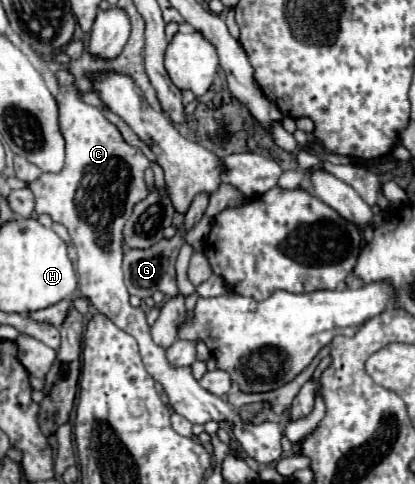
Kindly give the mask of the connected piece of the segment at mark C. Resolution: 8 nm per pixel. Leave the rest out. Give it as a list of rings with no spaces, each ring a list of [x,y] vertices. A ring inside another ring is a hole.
[[[60,71],[56,77],[60,85],[58,103],[60,129],[66,139],[66,165],[62,173],[42,173],[42,177],[32,181],[28,187],[36,197],[36,213],[50,215],[52,221],[62,223],[72,237],[78,255],[76,273],[80,293],[88,297],[102,315],[112,319],[116,327],[138,341],[140,355],[150,377],[158,381],[166,391],[176,391],[178,415],[186,417],[194,425],[204,425],[208,421],[228,421],[236,441],[242,445],[242,451],[248,453],[248,457],[262,465],[278,461],[284,453],[284,429],[280,427],[280,423],[244,423],[238,409],[198,385],[198,381],[192,377],[190,367],[174,369],[164,355],[166,351],[154,345],[144,311],[130,305],[130,295],[122,277],[122,227],[130,217],[132,207],[148,195],[144,171],[150,167],[150,161],[138,147],[124,143],[118,127],[112,125],[100,109],[86,105],[76,97],[74,77],[70,73]]]

